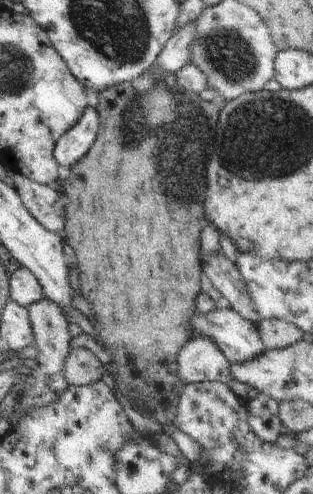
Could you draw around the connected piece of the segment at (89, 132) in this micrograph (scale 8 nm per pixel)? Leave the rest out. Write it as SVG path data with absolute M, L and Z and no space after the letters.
M86 106L80 120L58 140L52 152L58 166L72 166L86 156L96 140L99 129L99 114L92 106Z

